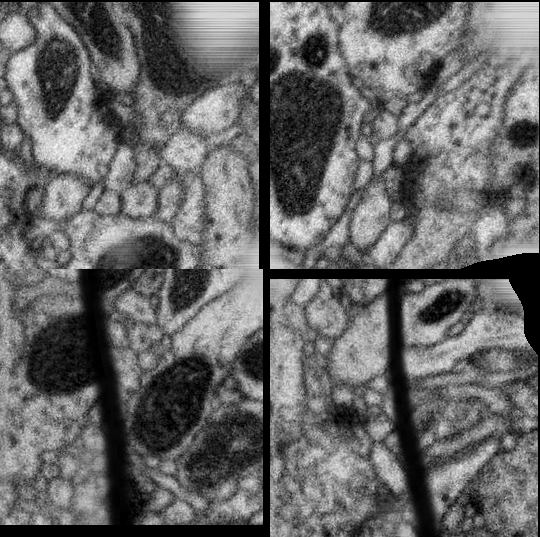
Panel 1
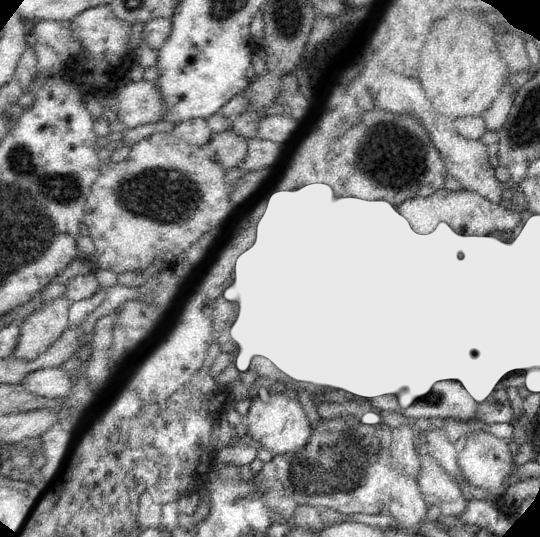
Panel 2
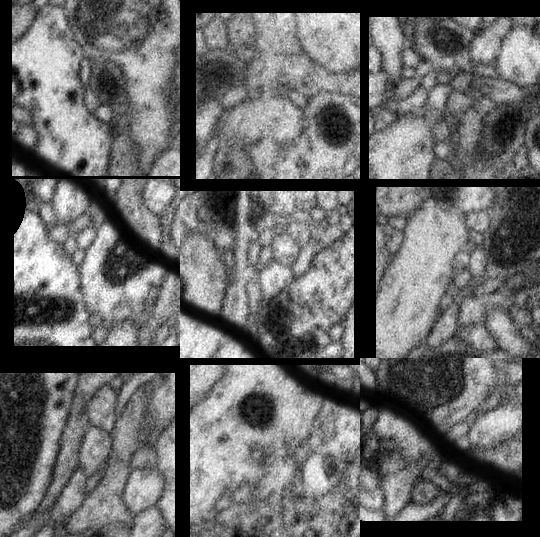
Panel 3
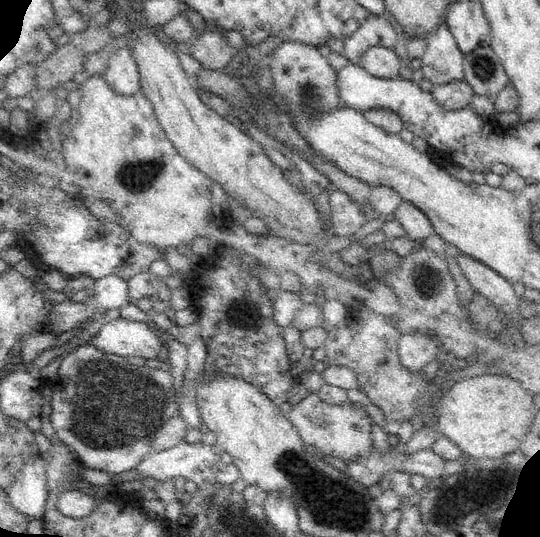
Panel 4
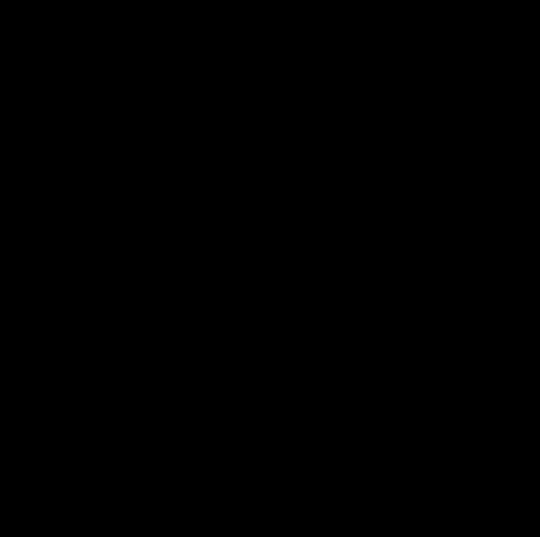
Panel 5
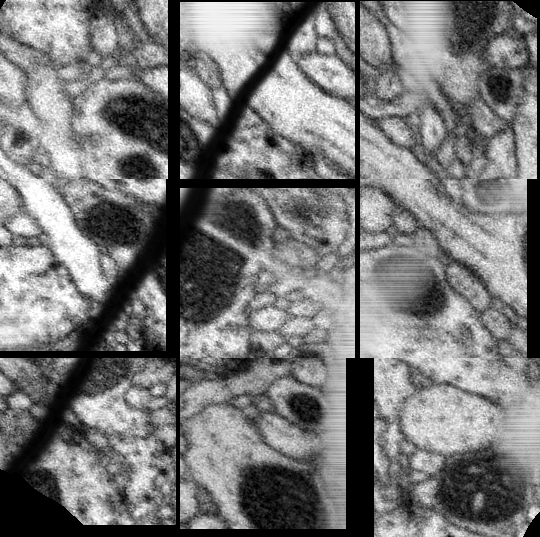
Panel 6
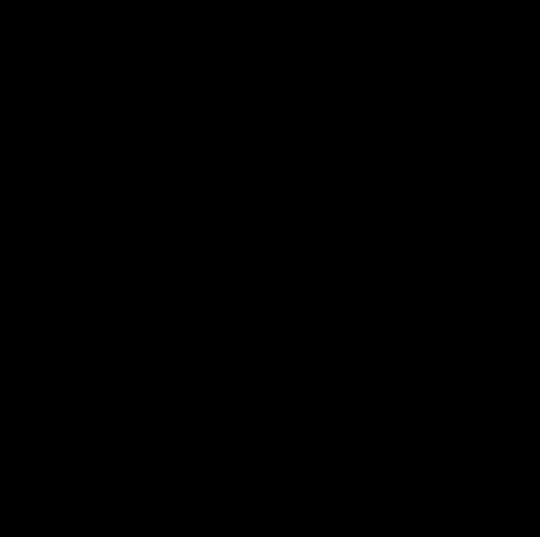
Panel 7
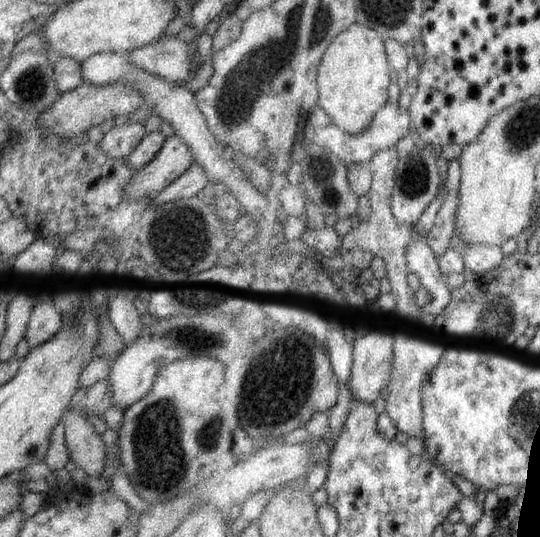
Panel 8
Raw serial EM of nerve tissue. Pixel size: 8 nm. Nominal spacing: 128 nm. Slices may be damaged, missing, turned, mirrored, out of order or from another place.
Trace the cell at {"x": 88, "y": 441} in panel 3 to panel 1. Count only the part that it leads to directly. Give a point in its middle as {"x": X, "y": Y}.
{"x": 370, "y": 218}

